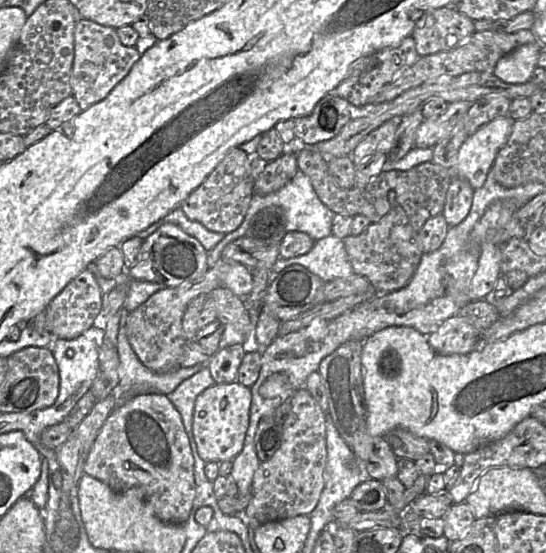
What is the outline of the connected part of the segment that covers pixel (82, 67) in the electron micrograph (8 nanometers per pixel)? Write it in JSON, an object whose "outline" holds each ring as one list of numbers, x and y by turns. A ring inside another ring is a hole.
{"outline":[[84,18,77,21,74,29,74,59,70,85,72,96,81,111,103,100,126,77,141,56,135,46,128,47,121,43,115,28]]}

